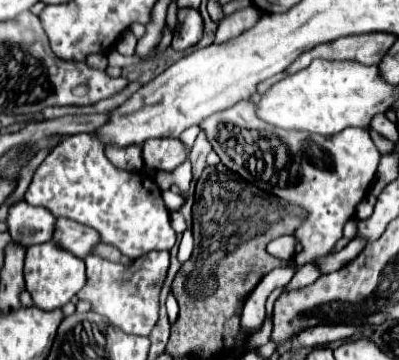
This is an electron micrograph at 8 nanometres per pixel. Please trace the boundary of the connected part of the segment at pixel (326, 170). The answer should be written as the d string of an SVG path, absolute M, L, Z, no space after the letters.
M238 101L234 107L210 115L200 123L200 129L228 169L250 183L260 183L260 189L276 193L288 203L308 211L308 221L294 233L304 247L302 257L294 257L292 267L276 267L256 285L250 293L252 297L246 299L240 327L244 335L248 333L250 337L260 331L266 319L264 303L268 295L276 287L288 285L302 265L328 255L338 239L342 239L344 223L356 213L356 205L364 199L374 181L380 153L372 143L368 129L352 127L332 137L320 137L308 131L286 131L262 121L256 115L256 105L252 101Z

